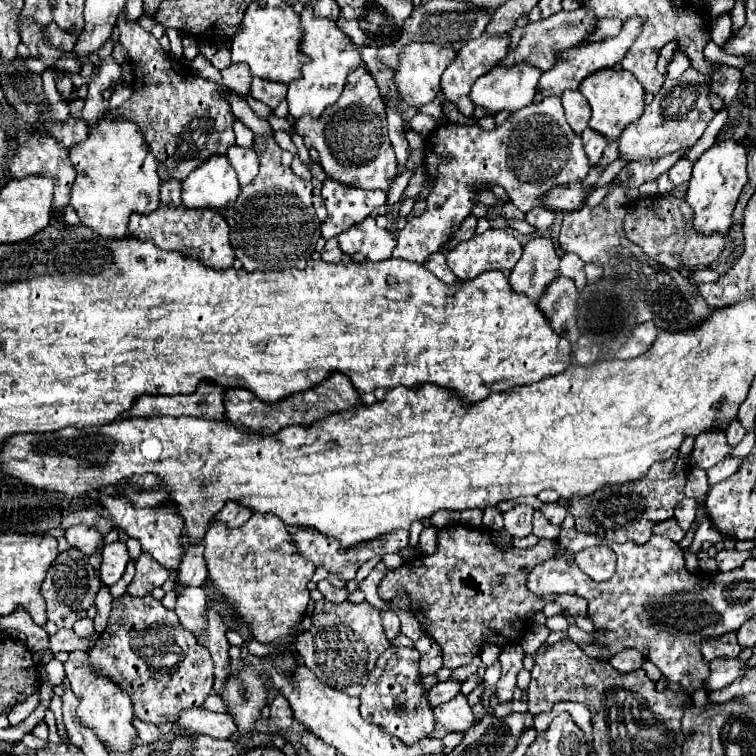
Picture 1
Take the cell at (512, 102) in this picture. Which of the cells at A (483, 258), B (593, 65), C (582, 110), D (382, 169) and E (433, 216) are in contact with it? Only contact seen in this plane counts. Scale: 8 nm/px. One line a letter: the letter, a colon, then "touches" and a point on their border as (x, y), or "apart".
A: apart
B: touches (537, 86)
C: apart
D: apart
E: touches (522, 107)

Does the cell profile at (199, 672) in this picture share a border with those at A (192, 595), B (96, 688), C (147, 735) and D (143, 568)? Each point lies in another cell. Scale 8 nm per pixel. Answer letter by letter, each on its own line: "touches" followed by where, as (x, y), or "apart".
A: touches (183, 625)
B: touches (113, 680)
C: touches (146, 721)
D: touches (137, 596)

